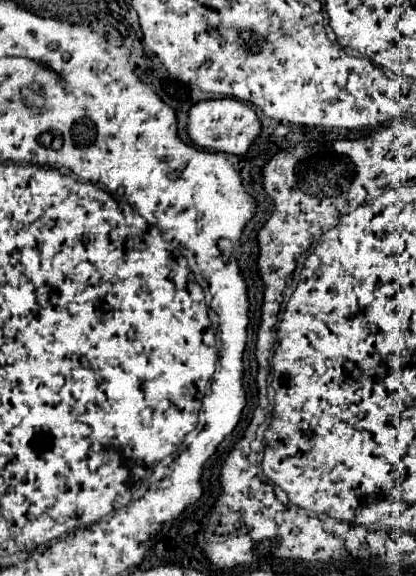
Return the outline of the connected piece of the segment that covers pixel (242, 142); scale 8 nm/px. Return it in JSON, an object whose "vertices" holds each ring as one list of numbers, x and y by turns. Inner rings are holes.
{"vertices":[[207,99,191,105,187,113,187,135,193,143,199,147,207,147,221,153,233,153,233,155,245,155,255,137,261,131,261,123,251,107,237,99]]}

